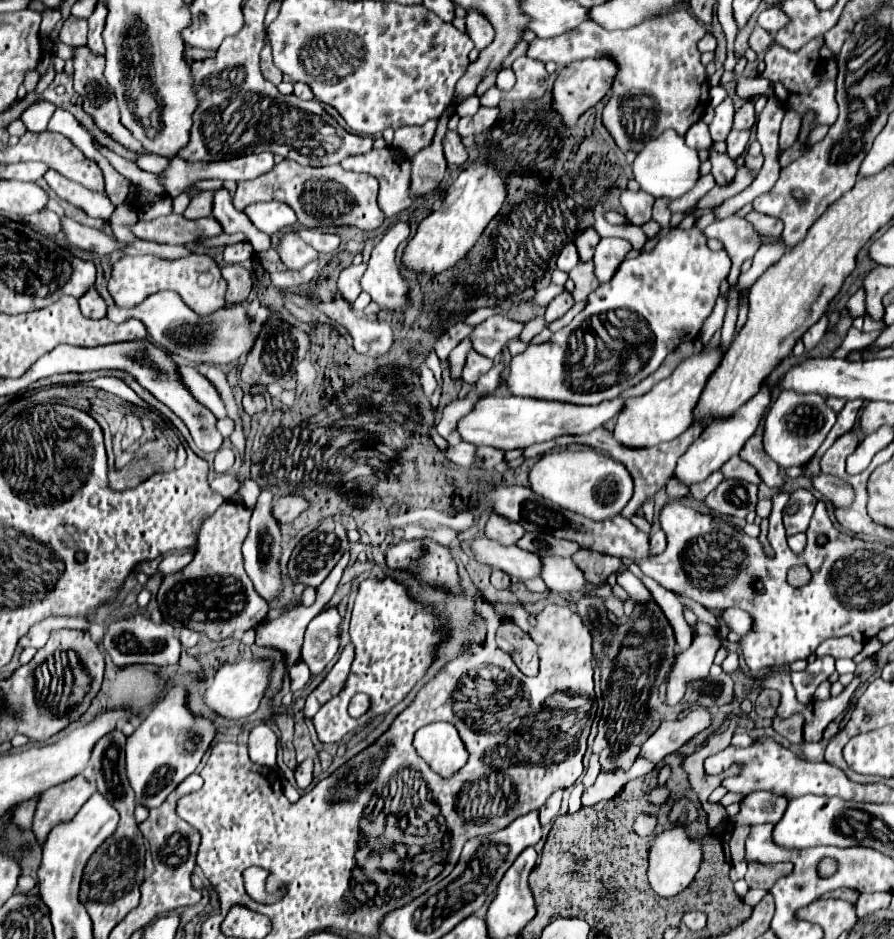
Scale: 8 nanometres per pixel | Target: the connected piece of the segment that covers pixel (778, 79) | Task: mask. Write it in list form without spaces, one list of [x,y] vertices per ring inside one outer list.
[[[818,36],[802,46],[798,52],[790,52],[780,44],[772,44],[766,52],[766,70],[760,72],[760,78],[772,82],[776,100],[782,102],[786,110],[798,112],[804,120],[808,112],[814,112],[814,126],[832,126],[838,118],[838,104],[834,100],[834,80],[822,80],[822,58],[820,48],[824,46],[824,38]]]

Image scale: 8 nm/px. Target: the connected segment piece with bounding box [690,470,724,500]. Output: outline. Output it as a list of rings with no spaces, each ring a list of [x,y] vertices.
[[[718,470],[718,472],[714,472],[714,474],[710,474],[704,482],[700,482],[700,484],[692,484],[690,486],[690,496],[692,498],[696,498],[696,500],[704,500],[720,482],[724,480],[724,476],[722,476],[722,472]]]

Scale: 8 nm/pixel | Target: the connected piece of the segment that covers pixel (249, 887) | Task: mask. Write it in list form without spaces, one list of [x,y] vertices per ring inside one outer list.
[[[250,868],[248,872],[244,872],[246,878],[246,892],[248,896],[252,896],[256,902],[264,902],[264,904],[272,904],[276,902],[284,892],[266,892],[266,878],[268,872],[262,868]]]

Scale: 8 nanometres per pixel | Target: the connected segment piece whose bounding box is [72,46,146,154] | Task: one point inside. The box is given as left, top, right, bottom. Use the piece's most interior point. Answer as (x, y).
(89, 82)

